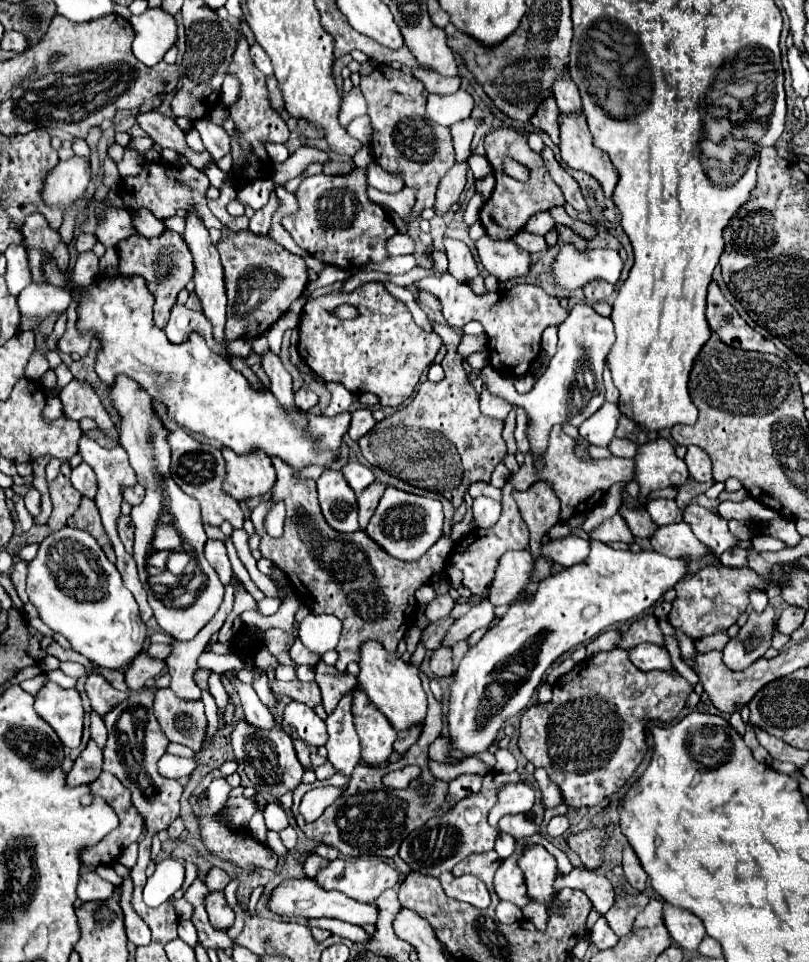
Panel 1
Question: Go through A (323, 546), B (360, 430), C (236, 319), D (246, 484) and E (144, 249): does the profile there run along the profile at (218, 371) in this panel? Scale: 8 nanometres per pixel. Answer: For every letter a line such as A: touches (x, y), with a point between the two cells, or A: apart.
A: touches (284, 461)
B: touches (350, 422)
C: apart
D: touches (246, 451)
E: touches (150, 296)

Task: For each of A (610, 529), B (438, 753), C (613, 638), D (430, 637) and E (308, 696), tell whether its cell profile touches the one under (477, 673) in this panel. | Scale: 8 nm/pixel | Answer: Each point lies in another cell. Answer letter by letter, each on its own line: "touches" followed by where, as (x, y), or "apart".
A: touches (599, 540)
B: touches (449, 748)
C: touches (600, 633)
D: apart
E: apart

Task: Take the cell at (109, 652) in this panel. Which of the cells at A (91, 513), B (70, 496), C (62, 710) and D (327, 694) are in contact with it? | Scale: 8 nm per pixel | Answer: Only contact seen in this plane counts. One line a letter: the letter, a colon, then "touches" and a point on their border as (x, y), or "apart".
A: touches (94, 539)
B: touches (59, 529)
C: apart
D: apart

